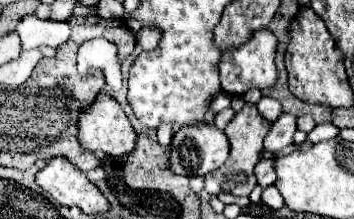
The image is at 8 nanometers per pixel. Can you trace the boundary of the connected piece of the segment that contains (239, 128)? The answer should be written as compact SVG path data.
M247 102L233 116L233 120L225 126L225 134L227 134L229 144L231 144L231 154L229 154L227 162L221 168L217 168L215 172L211 172L211 174L205 176L205 192L209 196L219 196L223 192L229 192L233 196L249 196L251 194L253 186L257 184L257 178L255 178L253 168L261 160L259 156L261 156L261 150L263 150L263 140L269 134L269 130L271 130L271 122L265 120L259 114L257 106L253 106L251 102Z

